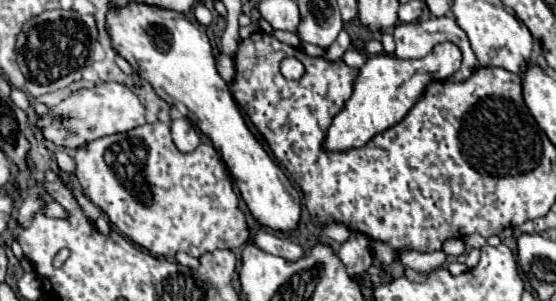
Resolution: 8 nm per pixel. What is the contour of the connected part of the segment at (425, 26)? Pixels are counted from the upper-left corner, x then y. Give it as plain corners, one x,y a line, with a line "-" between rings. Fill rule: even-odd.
429,17
429,19
417,21
417,23
399,23
395,27
395,31
393,31
393,37
395,37
395,45
397,45
395,57
399,57
399,59
419,59
419,57
425,57
433,49
433,45
443,43
443,41
451,41
451,43
459,45
459,49
462,52
462,64
461,69
449,78
452,82
466,80
477,69
477,59
473,57
473,51
469,49
469,41
465,37
465,31
451,17

